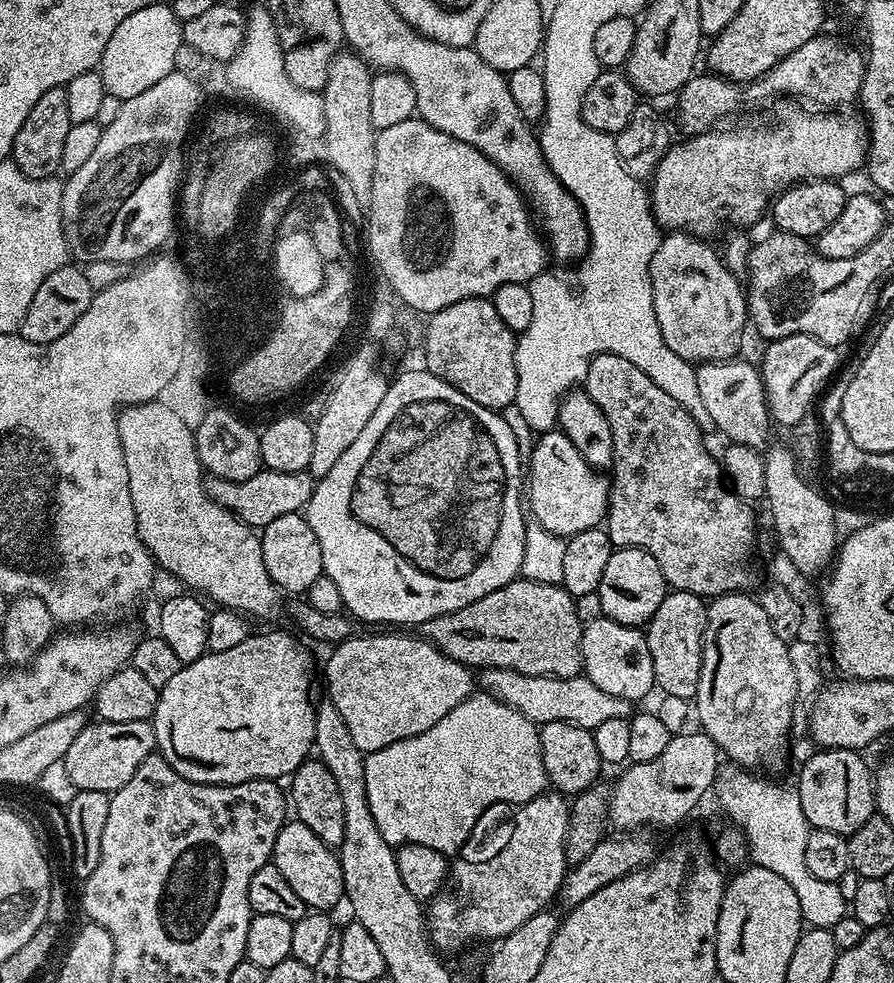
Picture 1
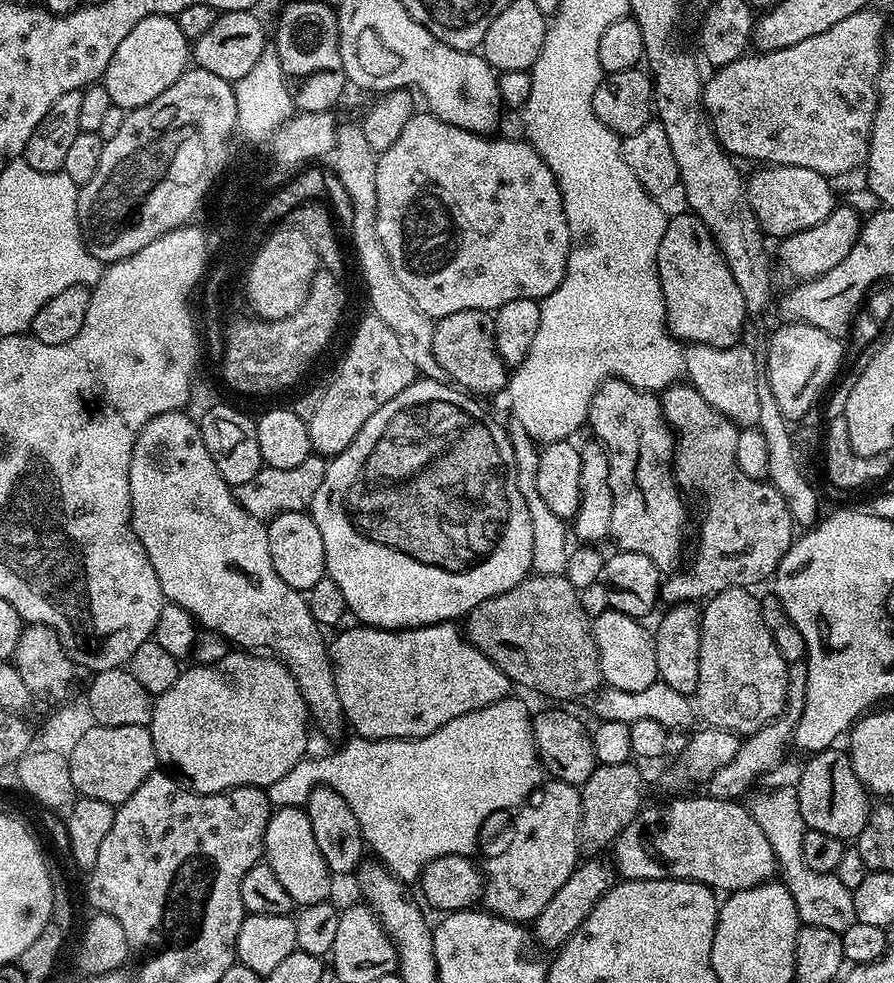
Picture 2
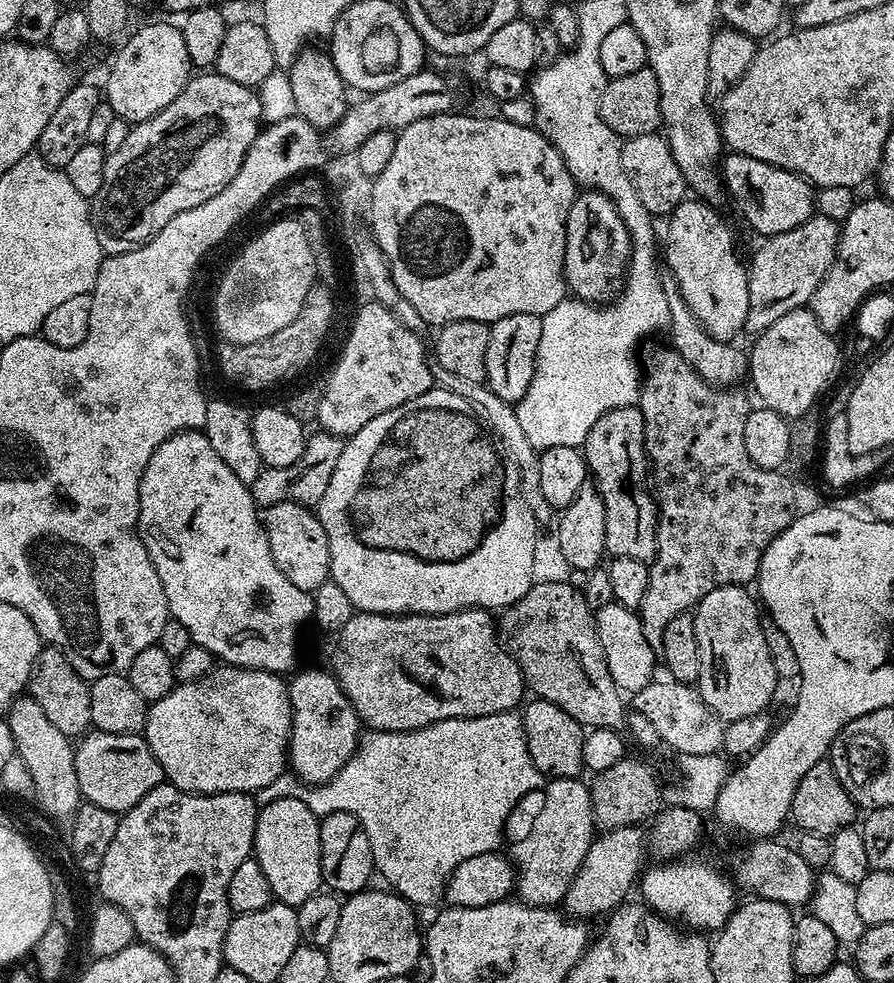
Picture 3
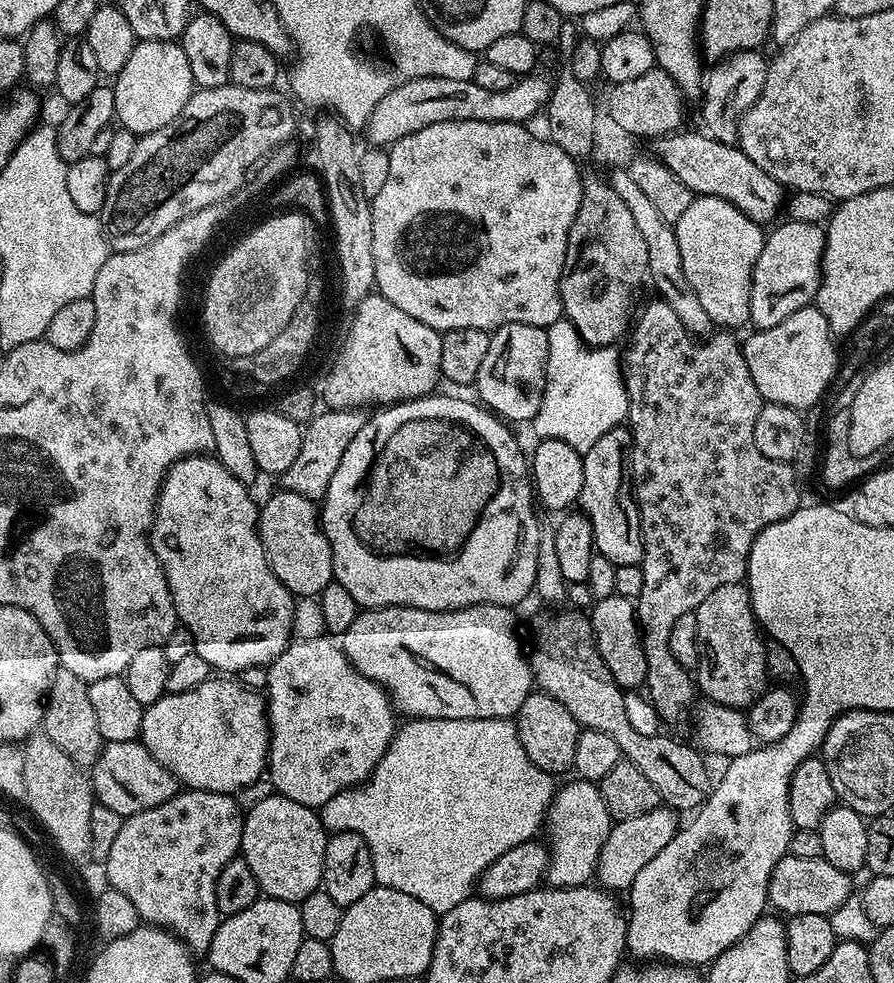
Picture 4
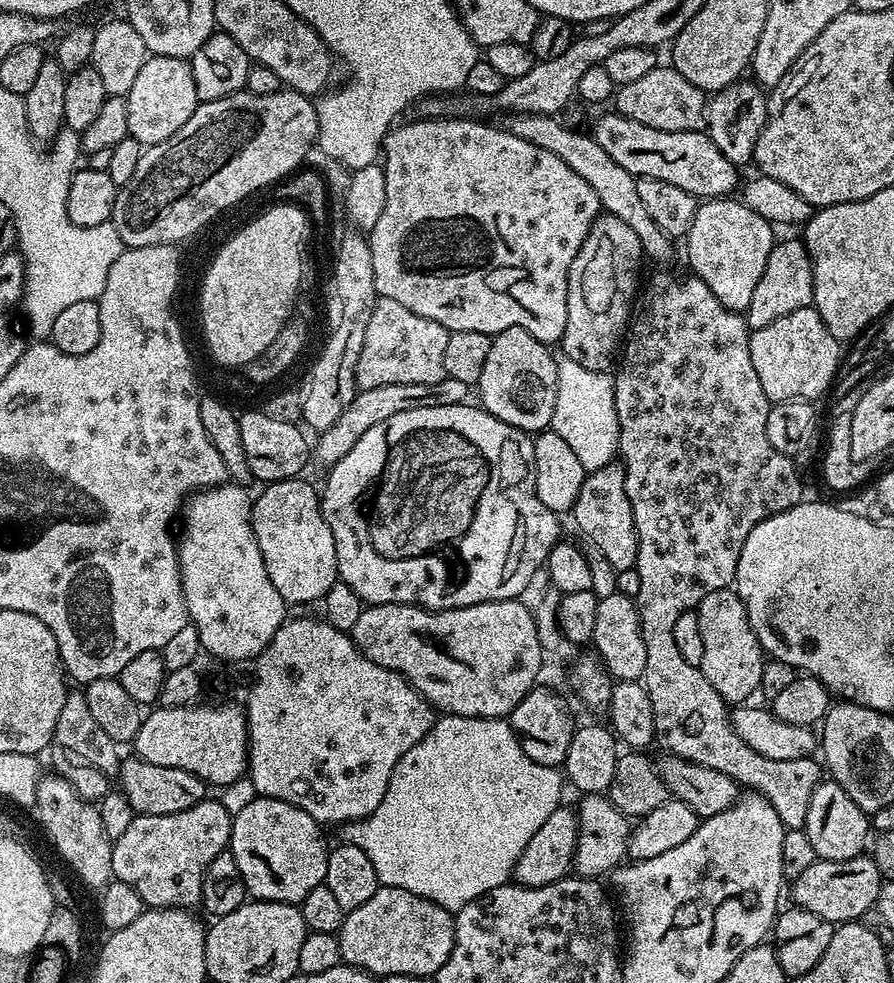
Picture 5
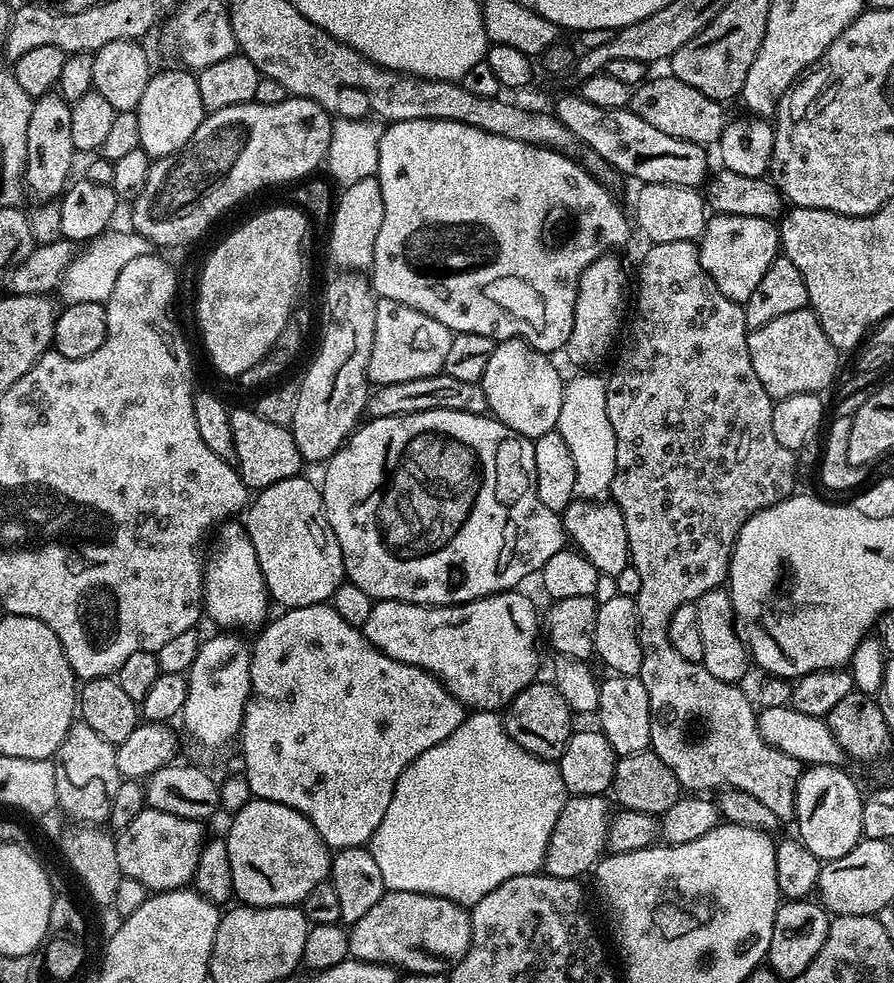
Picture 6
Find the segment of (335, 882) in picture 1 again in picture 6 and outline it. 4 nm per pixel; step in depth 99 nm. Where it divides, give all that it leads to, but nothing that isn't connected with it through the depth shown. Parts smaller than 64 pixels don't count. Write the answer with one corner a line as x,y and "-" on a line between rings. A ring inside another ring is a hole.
269,800
248,801
242,810
231,817
232,825
228,828
226,839
230,850
230,874
234,874
232,891
241,905
250,908
283,908
303,905
306,894
318,886
318,882
329,879
332,866
330,849
314,830
312,823
298,810
282,806

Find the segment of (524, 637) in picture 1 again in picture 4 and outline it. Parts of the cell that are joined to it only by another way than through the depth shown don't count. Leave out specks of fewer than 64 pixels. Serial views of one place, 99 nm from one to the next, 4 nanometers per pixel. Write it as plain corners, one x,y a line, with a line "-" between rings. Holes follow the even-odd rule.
567,610
568,612
556,612
548,616
536,628
536,637
530,644
530,663
532,666
532,679
535,687
541,692
550,694
550,698
558,698
570,714
574,714
581,729
602,730
602,734
610,734
614,742
618,742
621,757
629,760
649,782
654,782
654,790
658,790
661,801
667,807
675,808
677,813
691,813
700,808
708,800
708,794
714,787
713,777
708,777
708,768
704,765
705,757
691,743
683,744
672,736
661,734
638,734
634,726
626,718
626,702
624,701
625,689
614,682
614,674
606,670
606,662
602,662
602,654
596,645
596,639
592,633
592,621
583,611

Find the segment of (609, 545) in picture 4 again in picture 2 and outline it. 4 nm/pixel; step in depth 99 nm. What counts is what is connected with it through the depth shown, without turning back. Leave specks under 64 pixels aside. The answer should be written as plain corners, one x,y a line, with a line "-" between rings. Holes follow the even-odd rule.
604,380
592,395
586,424
589,429
592,427
591,435
608,451
610,494
614,494
614,511
608,531
611,543
616,543
615,547
621,552
646,554
646,558
650,558
650,562
654,562
654,566
658,566
661,573
671,573
681,563
680,551
684,548
685,497
672,475
674,433
664,423
660,396
656,392
646,391
645,388
635,388
625,380

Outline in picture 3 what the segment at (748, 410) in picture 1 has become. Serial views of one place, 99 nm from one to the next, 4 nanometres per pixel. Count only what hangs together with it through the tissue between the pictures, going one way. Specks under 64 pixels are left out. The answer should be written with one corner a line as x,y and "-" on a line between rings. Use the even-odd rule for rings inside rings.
671,274
661,275
660,281
668,303
666,333
668,332
669,338
672,339
669,340
671,347
675,348
678,354
682,354
682,358
686,358
688,365
709,384
717,386
739,385
736,383
748,376
748,357
745,349
735,348
737,346
735,343
714,338
704,329
702,322
698,322
694,310
690,310
690,306
686,306
680,293
680,287
677,286
676,279

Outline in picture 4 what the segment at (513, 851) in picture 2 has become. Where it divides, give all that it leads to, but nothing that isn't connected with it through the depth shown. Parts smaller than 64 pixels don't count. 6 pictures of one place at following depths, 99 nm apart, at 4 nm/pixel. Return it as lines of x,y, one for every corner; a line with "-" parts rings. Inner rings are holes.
572,778
569,784
561,783
546,817
547,883
554,888
585,887
591,881
588,879
597,875
598,854
602,854
602,846
606,843
613,823
599,787
593,781

